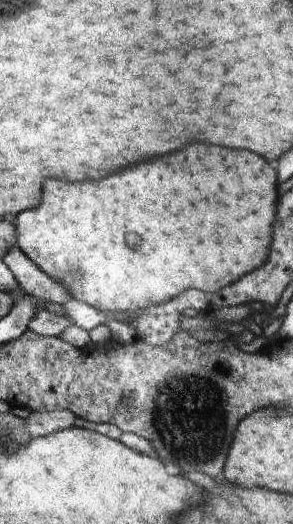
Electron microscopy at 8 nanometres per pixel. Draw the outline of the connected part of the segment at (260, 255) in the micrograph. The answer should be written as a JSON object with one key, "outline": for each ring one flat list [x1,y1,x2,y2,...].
{"outline":[[191,143,181,153,171,153,169,157,155,157,153,161,141,161,141,165,133,165,107,177,99,183,59,183,57,179,45,181,45,201,37,209,20,213,17,218,16,245,29,257,33,263,49,274,56,283,60,284,71,298,87,303,99,311,115,313,124,311,136,313,147,308,164,304,183,293,185,289,201,289,202,292,219,293,223,288,235,284,249,272,260,268,267,260,272,247,273,224,276,221,277,207,277,173,269,163,251,151,235,151,215,145]]}

